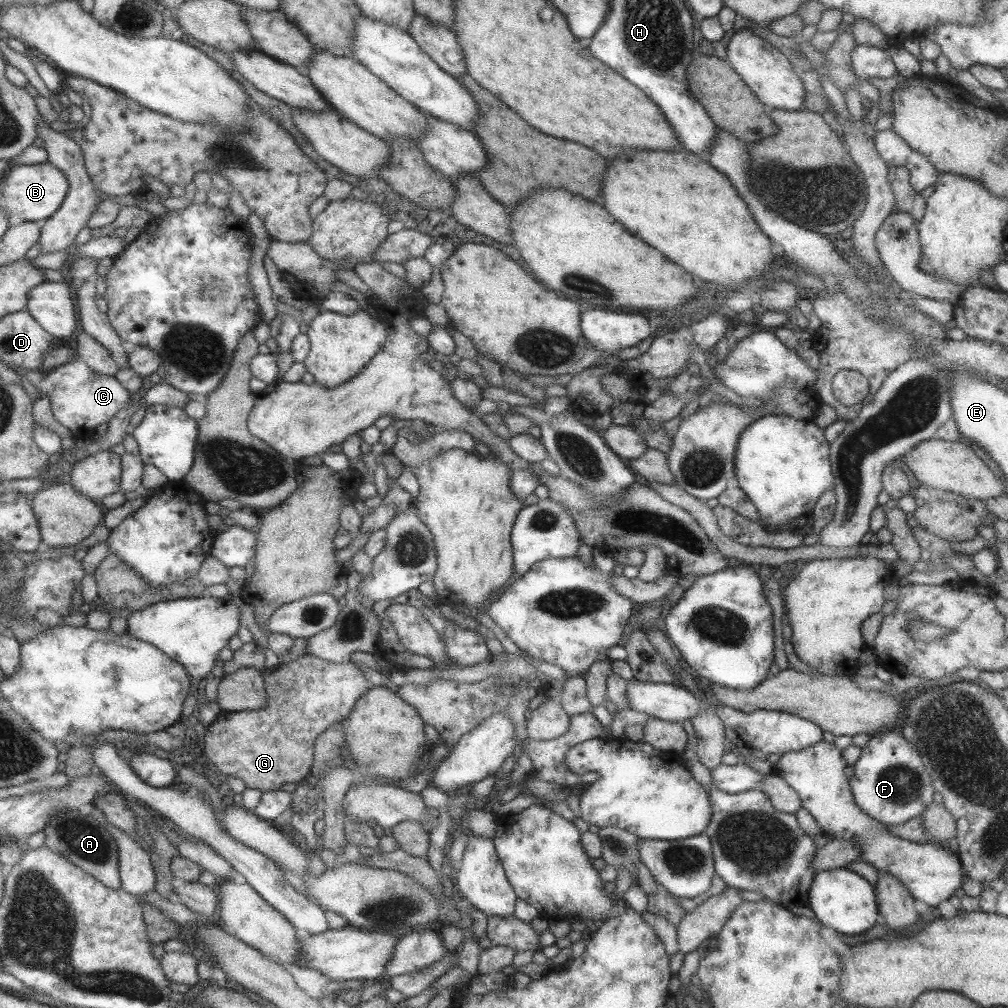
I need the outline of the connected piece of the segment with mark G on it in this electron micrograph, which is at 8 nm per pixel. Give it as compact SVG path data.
M308 654L294 661L283 661L276 670L265 669L262 676L266 687L266 706L254 710L222 711L216 720L207 726L203 743L206 760L211 764L211 774L221 779L234 776L243 780L248 788L270 791L282 788L286 782L300 783L311 774L318 735L336 721L345 722L356 701L374 685L352 661L335 664Z

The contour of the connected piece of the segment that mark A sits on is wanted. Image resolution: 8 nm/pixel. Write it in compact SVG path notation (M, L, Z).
M70 810L70 812L54 814L43 831L46 847L64 855L70 862L97 878L104 886L113 890L121 888L120 871L118 870L118 843L110 831L94 819L87 810Z

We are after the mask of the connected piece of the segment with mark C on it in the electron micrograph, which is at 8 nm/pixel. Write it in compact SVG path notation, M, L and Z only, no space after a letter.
M77 353L68 362L45 371L41 381L35 386L39 390L38 396L50 397L50 409L54 418L77 437L91 437L98 425L108 422L120 410L126 410L132 402L130 391L115 376L94 372Z

